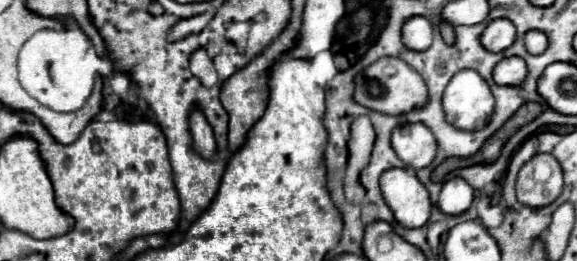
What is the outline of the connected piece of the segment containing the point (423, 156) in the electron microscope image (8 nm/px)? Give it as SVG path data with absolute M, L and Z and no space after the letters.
M406 122L392 130L392 148L404 164L420 170L434 160L436 138L424 124Z

